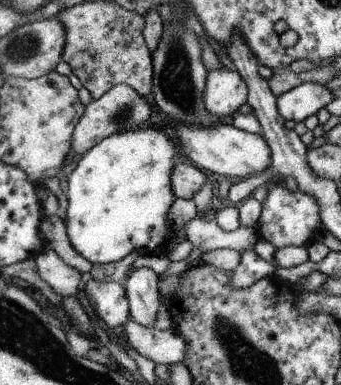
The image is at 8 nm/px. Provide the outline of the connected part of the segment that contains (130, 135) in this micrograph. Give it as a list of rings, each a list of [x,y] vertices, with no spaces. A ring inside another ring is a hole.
[[[141,126],[111,134],[76,158],[79,165],[68,176],[69,192],[66,196],[69,201],[66,234],[74,250],[91,264],[115,262],[133,250],[163,256],[162,251],[166,248],[163,246],[173,231],[167,227],[167,213],[175,200],[172,172],[179,152],[178,142],[174,136],[169,136],[168,129]]]

